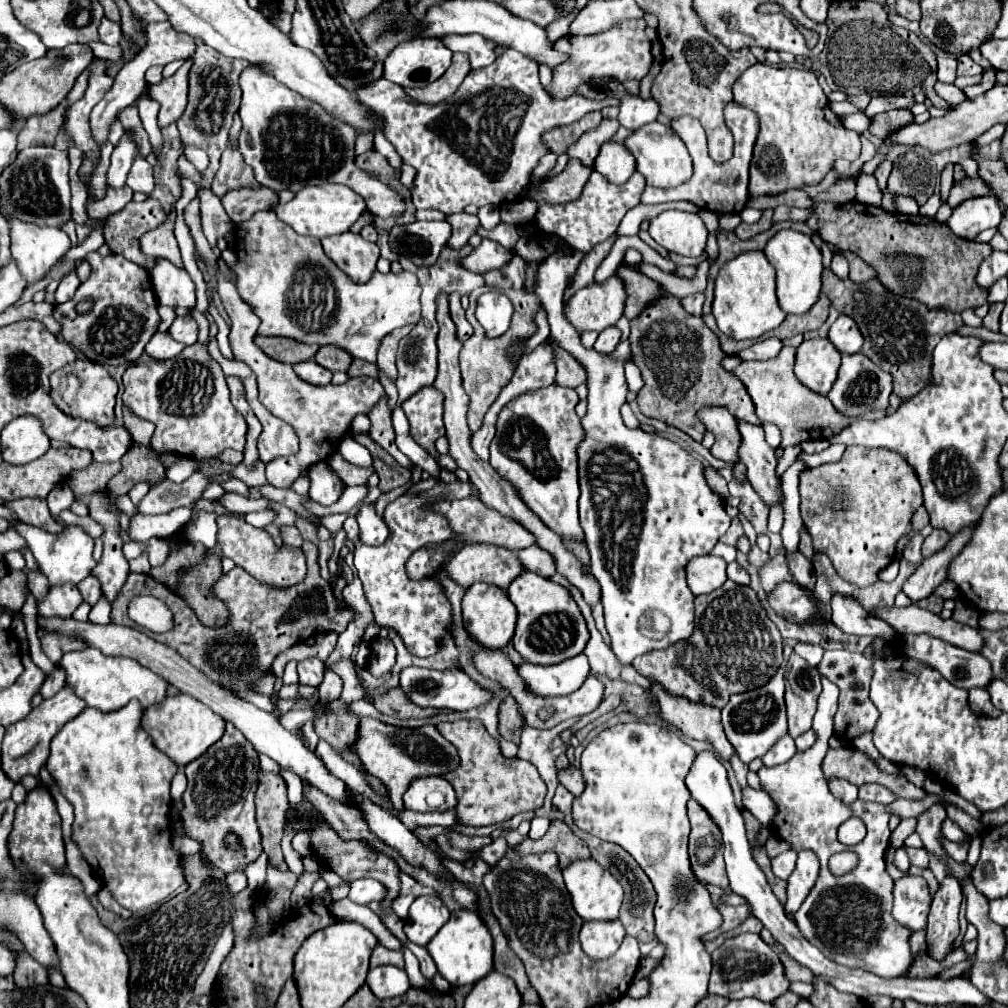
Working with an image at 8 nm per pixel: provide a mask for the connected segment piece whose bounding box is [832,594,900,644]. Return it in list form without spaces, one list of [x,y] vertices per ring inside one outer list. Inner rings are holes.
[[[836,594],[832,598],[832,622],[846,634],[854,634],[854,636],[870,636],[870,638],[880,638],[884,642],[900,642],[900,638],[896,636],[894,628],[890,628],[890,624],[876,620],[872,616],[868,616],[868,612],[860,606],[858,600],[850,598],[850,596],[840,596]]]

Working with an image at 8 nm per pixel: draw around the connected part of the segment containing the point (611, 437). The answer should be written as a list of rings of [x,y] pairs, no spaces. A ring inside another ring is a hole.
[[[558,250],[554,254],[550,254],[548,258],[542,260],[542,268],[538,268],[538,298],[542,300],[542,306],[546,308],[546,314],[548,314],[548,324],[550,324],[550,338],[560,346],[564,348],[566,352],[570,352],[586,370],[586,386],[588,386],[587,395],[587,414],[582,418],[582,426],[586,430],[586,440],[580,444],[578,448],[578,464],[580,464],[580,526],[586,534],[586,544],[588,544],[588,550],[590,550],[590,558],[592,558],[592,574],[594,578],[598,580],[600,584],[600,590],[602,590],[602,604],[604,604],[604,618],[606,618],[606,630],[610,634],[610,640],[612,640],[612,652],[616,654],[618,662],[620,664],[630,664],[634,658],[640,656],[640,654],[646,654],[646,652],[652,652],[652,650],[665,649],[680,640],[688,640],[694,632],[694,594],[690,592],[688,584],[686,584],[686,564],[694,558],[694,556],[704,556],[704,554],[710,554],[710,550],[716,546],[718,538],[722,534],[726,534],[732,518],[726,514],[724,510],[724,504],[722,504],[722,498],[718,494],[714,494],[708,484],[706,484],[706,478],[704,478],[704,466],[698,458],[690,456],[684,448],[680,448],[676,442],[670,442],[666,438],[660,438],[658,434],[648,434],[648,432],[642,432],[640,428],[638,430],[630,430],[624,426],[622,418],[620,418],[620,406],[628,394],[628,384],[626,384],[626,378],[624,378],[624,364],[626,360],[614,360],[610,356],[602,356],[598,352],[592,352],[590,348],[584,348],[582,342],[580,342],[580,334],[578,330],[566,320],[564,312],[562,312],[562,292],[568,288],[568,282],[570,278],[574,278],[576,274],[576,268],[580,266],[582,258],[586,256],[586,252],[578,252],[578,250]]]

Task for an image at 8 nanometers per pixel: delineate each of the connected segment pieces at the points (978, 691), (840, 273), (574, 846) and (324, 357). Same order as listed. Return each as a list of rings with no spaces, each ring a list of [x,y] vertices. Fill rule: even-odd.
[[[974,688],[974,690],[970,690],[968,704],[970,704],[970,710],[972,710],[974,714],[978,714],[978,716],[996,718],[996,716],[1000,716],[1000,714],[1002,714],[998,708],[994,708],[994,706],[992,706],[990,696],[988,696],[986,688]]]
[[[834,252],[834,256],[832,256],[832,272],[838,276],[838,278],[846,278],[848,276],[848,260],[842,256],[842,254],[838,254],[838,252]]]
[[[552,820],[550,830],[546,832],[546,836],[542,836],[540,840],[530,840],[526,838],[520,846],[520,852],[546,852],[546,850],[554,850],[560,858],[562,868],[566,868],[570,862],[578,860],[578,858],[588,858],[590,850],[586,846],[584,840],[580,840],[570,826],[564,820]]]
[[[320,348],[320,350],[316,352],[314,360],[316,360],[320,366],[328,368],[330,372],[336,372],[336,370],[346,372],[348,366],[350,366],[350,362],[352,362],[352,358],[348,356],[348,352],[342,352],[340,348]]]

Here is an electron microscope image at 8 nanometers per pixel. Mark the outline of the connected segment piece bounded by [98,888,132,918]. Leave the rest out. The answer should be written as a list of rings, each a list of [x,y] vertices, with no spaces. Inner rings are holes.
[[[102,888],[102,890],[98,892],[98,900],[100,900],[100,904],[102,904],[104,908],[110,908],[114,914],[118,914],[118,916],[122,916],[122,918],[130,918],[130,916],[132,916],[126,908],[122,908],[122,906],[112,898],[112,894],[110,894],[108,888]]]

